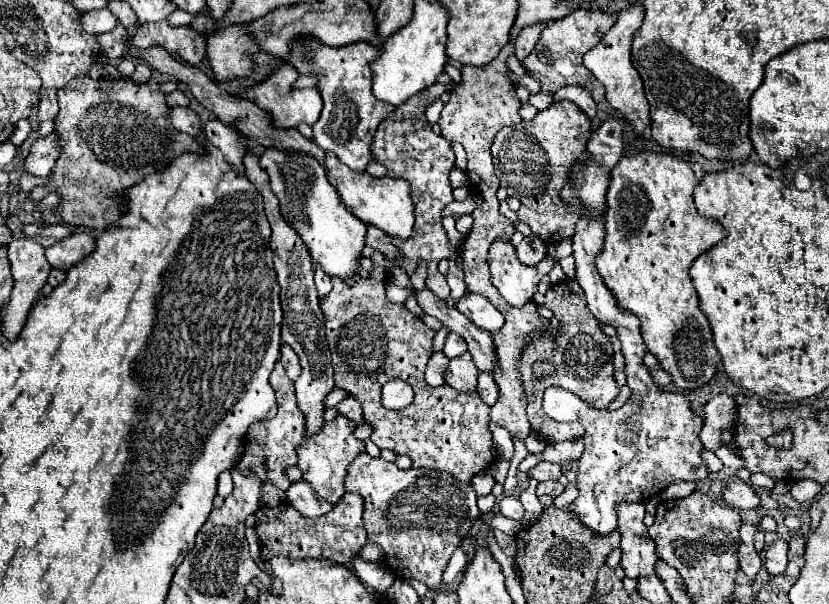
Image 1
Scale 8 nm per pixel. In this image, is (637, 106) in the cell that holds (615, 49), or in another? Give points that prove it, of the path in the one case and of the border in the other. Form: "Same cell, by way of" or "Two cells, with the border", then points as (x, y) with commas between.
Same cell, by way of (630, 101)

